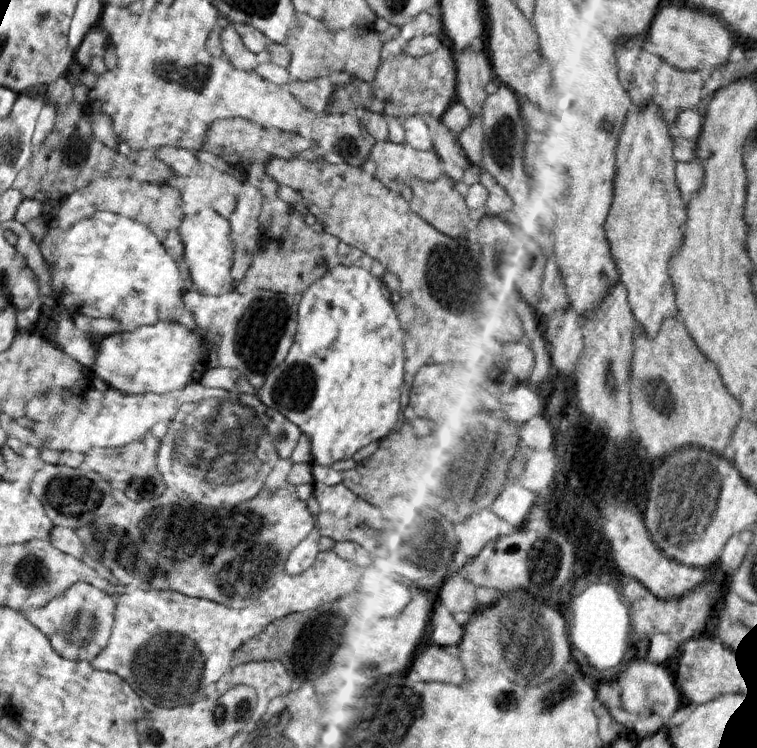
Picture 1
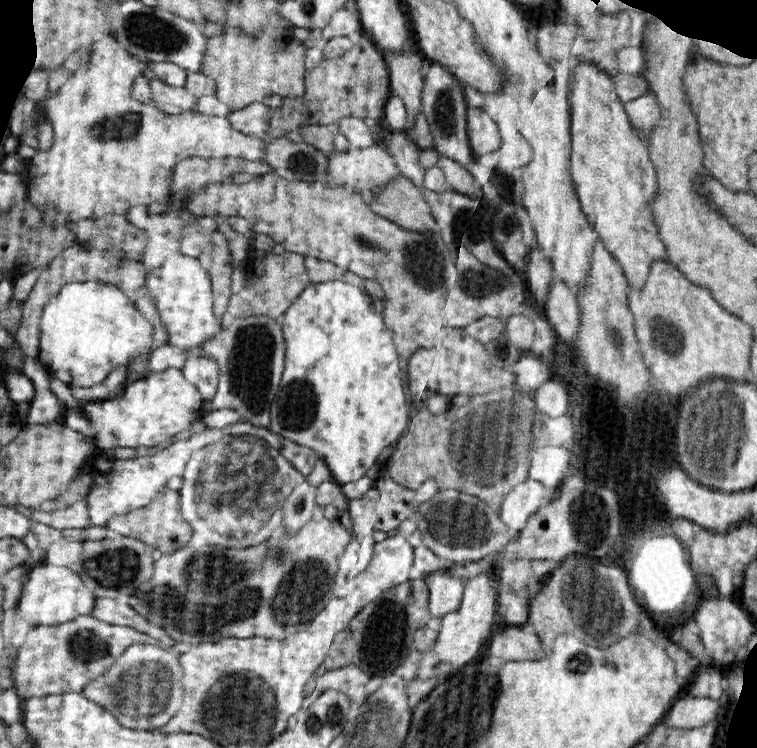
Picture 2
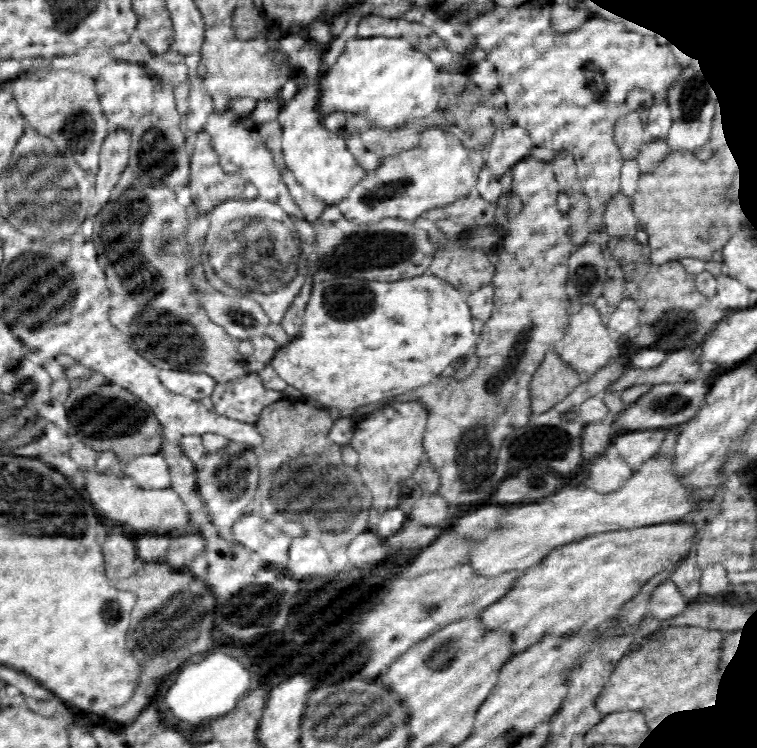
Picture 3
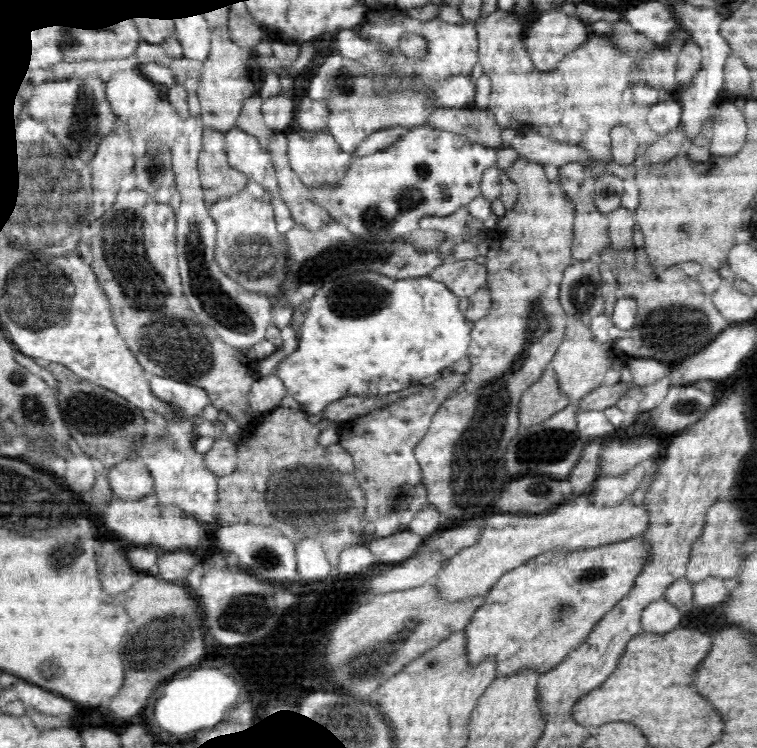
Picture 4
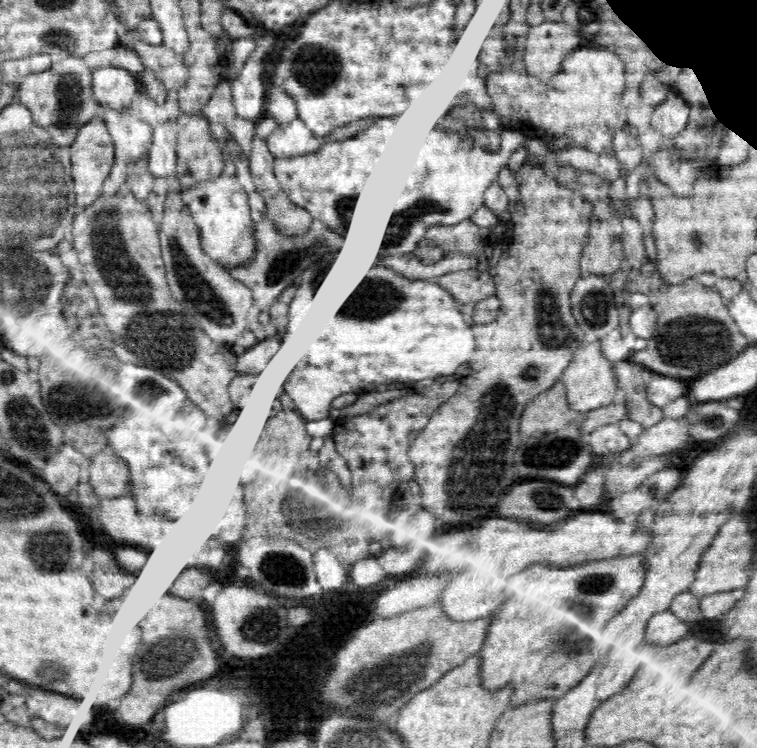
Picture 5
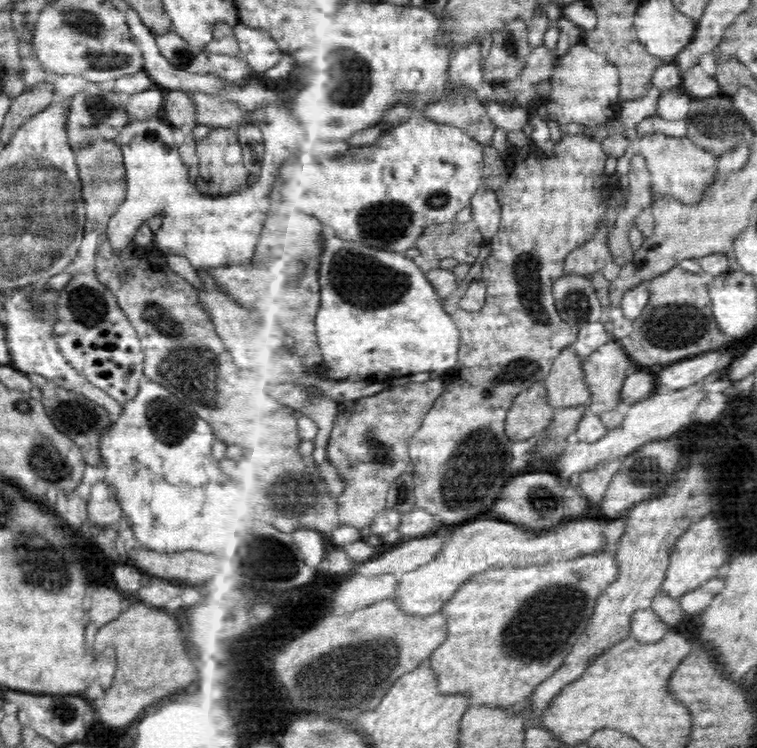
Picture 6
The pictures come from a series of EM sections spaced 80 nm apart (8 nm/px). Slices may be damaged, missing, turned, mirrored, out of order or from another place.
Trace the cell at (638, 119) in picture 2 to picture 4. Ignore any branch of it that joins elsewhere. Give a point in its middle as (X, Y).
(660, 616)

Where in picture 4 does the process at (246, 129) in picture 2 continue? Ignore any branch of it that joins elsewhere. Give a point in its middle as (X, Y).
(621, 222)

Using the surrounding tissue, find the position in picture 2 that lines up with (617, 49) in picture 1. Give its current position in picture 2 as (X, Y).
(531, 21)

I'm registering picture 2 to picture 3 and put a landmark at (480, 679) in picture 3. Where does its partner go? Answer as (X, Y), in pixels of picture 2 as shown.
(700, 310)

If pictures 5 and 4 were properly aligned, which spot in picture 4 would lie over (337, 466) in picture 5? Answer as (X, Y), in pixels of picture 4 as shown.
(339, 467)

